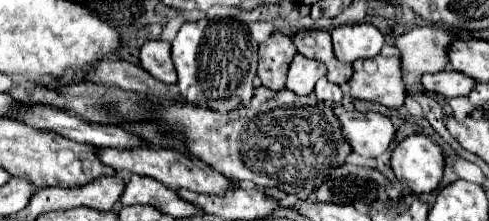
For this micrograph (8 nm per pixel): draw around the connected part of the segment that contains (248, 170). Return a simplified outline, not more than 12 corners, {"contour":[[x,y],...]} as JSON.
{"contour":[[315,95],[163,101],[187,151],[299,199],[353,153]]}

